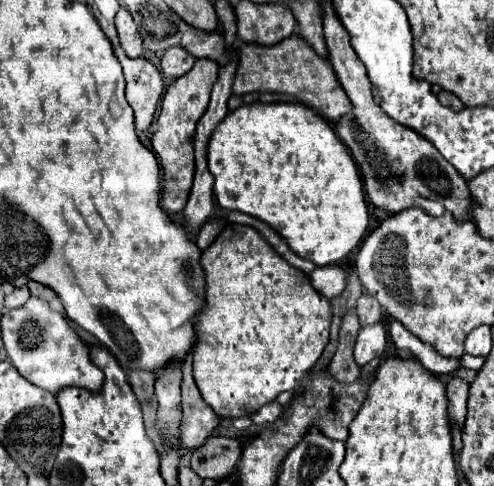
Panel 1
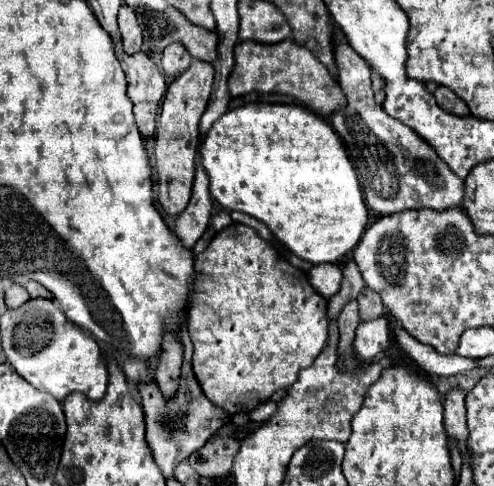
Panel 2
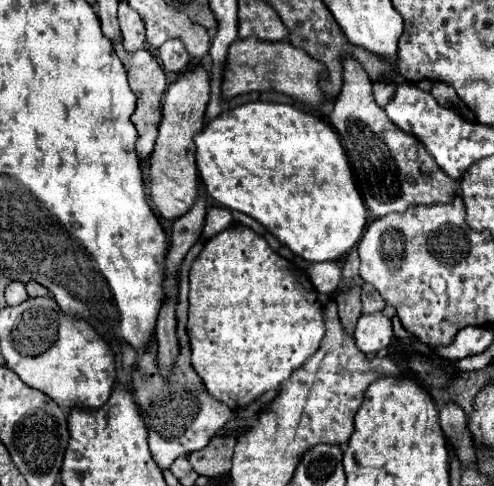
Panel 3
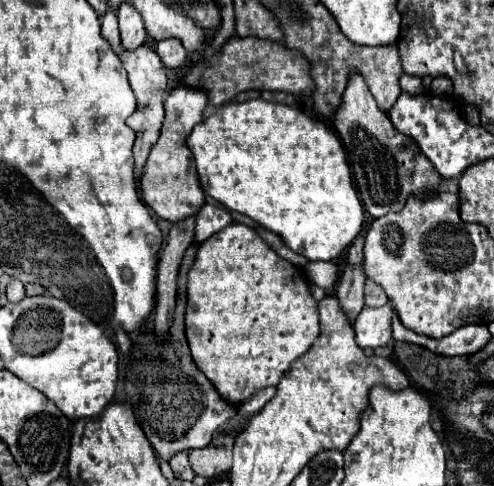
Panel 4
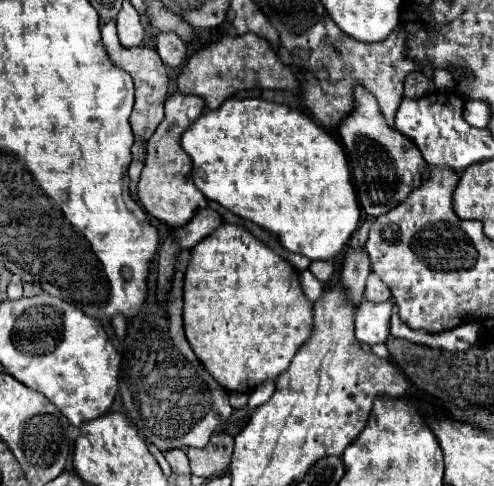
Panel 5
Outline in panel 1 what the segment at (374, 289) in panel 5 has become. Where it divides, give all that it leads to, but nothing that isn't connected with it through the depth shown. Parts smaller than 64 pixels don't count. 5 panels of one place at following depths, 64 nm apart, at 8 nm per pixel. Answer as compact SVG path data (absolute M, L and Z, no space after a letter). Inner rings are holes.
M364 292L358 302L356 302L356 312L358 312L358 318L360 318L360 324L362 326L368 326L368 324L376 324L382 320L382 308L378 304L378 300Z

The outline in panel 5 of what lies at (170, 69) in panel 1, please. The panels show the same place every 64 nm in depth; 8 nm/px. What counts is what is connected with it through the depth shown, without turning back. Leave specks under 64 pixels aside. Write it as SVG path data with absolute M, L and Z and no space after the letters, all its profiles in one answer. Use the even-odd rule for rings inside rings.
M158 32L156 36L156 50L162 62L170 68L178 68L186 60L186 44L176 32Z

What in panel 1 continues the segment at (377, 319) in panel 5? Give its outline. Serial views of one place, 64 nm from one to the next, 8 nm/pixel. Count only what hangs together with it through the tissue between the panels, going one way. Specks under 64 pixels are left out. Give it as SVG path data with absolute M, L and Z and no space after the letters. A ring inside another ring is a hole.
M382 322L372 324L372 326L362 326L358 332L358 338L356 338L356 346L354 346L356 362L360 362L364 366L370 360L374 360L376 356L382 356L386 342L388 342L386 328Z

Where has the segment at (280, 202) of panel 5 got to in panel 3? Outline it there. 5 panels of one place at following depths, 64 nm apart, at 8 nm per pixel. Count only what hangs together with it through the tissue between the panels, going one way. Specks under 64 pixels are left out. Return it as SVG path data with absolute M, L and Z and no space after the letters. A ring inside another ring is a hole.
M248 102L248 104L242 104L242 106L236 106L236 108L224 108L224 112L220 116L216 116L214 120L210 120L202 132L198 132L194 136L194 144L196 144L196 164L198 164L198 172L200 172L200 178L206 186L206 192L218 202L222 204L224 208L228 210L238 210L238 212L244 212L248 216L252 216L254 220L258 220L268 232L272 232L284 246L288 246L296 256L308 260L308 262L326 262L326 260L338 260L340 256L344 256L352 246L358 244L358 240L362 238L362 232L364 232L364 226L366 226L366 208L364 208L364 202L362 202L362 196L356 188L356 182L354 182L354 174L350 170L350 164L348 164L348 158L346 158L346 152L340 144L340 138L338 134L334 132L334 128L330 124L326 124L324 120L300 110L300 108L294 108L290 104L272 104L272 102Z

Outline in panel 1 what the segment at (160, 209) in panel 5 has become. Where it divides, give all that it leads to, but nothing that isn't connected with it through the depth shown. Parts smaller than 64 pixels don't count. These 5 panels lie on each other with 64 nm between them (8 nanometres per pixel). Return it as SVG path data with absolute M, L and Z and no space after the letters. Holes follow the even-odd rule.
M208 58L194 62L192 70L176 78L162 98L162 110L158 116L158 128L152 134L152 146L162 166L162 208L168 212L182 212L194 180L194 132L196 124L208 108L212 84L218 78L218 64Z

